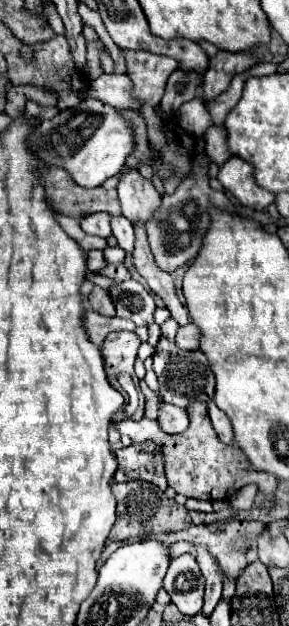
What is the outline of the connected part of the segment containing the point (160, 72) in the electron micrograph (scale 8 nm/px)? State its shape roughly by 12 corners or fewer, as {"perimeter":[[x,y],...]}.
{"perimeter":[[123,50],[125,74],[141,102],[149,140],[165,146],[161,102],[177,62],[153,52]]}

